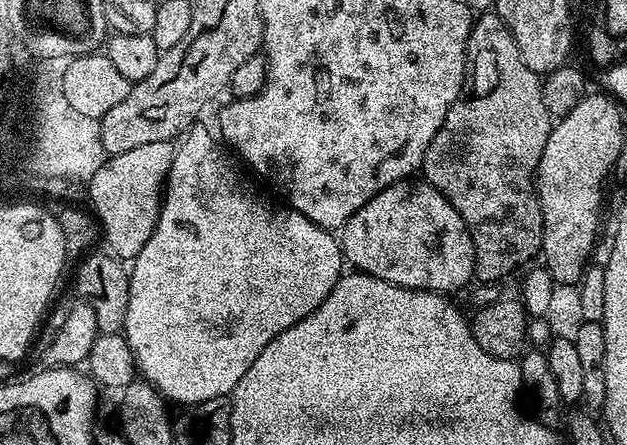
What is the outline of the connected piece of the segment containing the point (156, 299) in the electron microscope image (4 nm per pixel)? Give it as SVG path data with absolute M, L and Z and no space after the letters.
M197 123L176 142L169 176L163 186L161 214L157 217L157 226L151 239L147 239L143 251L139 251L139 255L132 258L129 269L129 302L123 330L125 339L129 342L129 350L133 353L133 360L140 376L155 386L166 402L174 406L181 405L180 407L192 407L216 397L229 397L233 388L239 383L239 379L247 375L251 363L259 359L259 351L263 351L263 347L267 347L267 343L271 343L275 335L285 333L287 327L311 315L311 311L315 311L315 307L319 307L319 303L323 303L323 299L331 295L335 283L343 275L343 268L341 269L343 254L338 238L330 230L311 223L311 219L307 219L288 205L284 203L272 205L267 198L260 197L233 170L232 163L225 158L226 150L222 148L214 134L213 137L201 126L201 123Z

